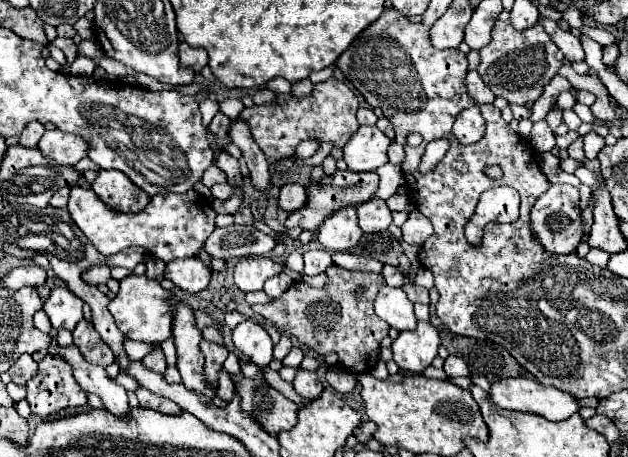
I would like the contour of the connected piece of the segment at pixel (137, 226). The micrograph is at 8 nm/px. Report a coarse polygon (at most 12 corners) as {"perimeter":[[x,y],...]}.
{"perimeter":[[70,189],[68,213],[104,257],[136,245],[166,263],[198,255],[216,211],[192,189],[144,211]]}

